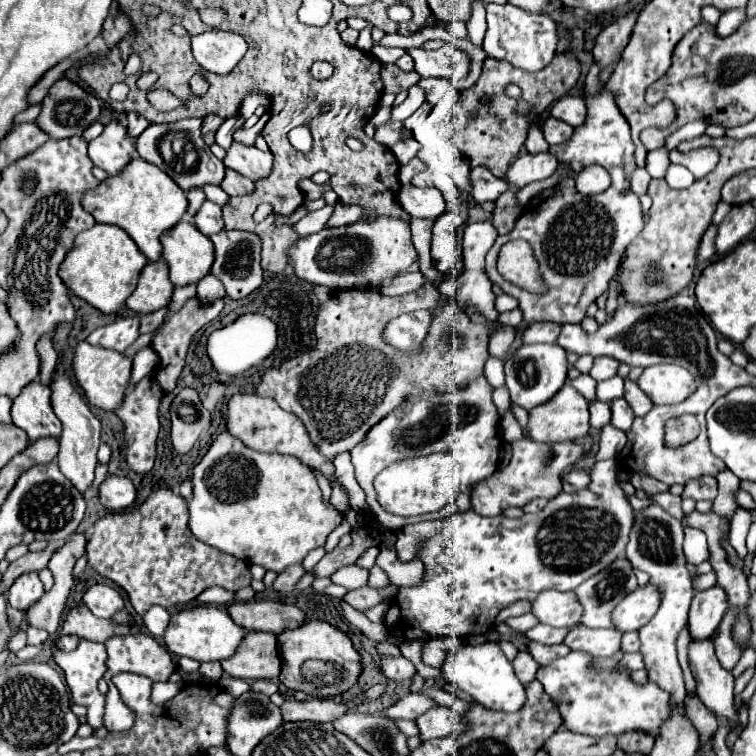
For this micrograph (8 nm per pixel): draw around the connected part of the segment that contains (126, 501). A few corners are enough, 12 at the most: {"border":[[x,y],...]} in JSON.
{"border":[[108,474],[98,498],[108,510],[130,508],[136,488],[128,478]]}

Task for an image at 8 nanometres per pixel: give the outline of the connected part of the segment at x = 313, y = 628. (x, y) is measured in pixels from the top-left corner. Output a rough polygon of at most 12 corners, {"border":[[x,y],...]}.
{"border":[[322,620],[278,634],[280,682],[332,698],[352,688],[360,654]]}

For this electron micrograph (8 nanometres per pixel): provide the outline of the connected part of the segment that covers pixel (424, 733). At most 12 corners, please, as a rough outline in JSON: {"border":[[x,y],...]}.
{"border":[[448,706],[416,720],[422,740],[464,732],[468,724]]}

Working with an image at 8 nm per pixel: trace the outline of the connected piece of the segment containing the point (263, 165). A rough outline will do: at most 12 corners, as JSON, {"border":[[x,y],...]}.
{"border":[[232,144],[222,164],[252,182],[270,176],[274,158]]}

